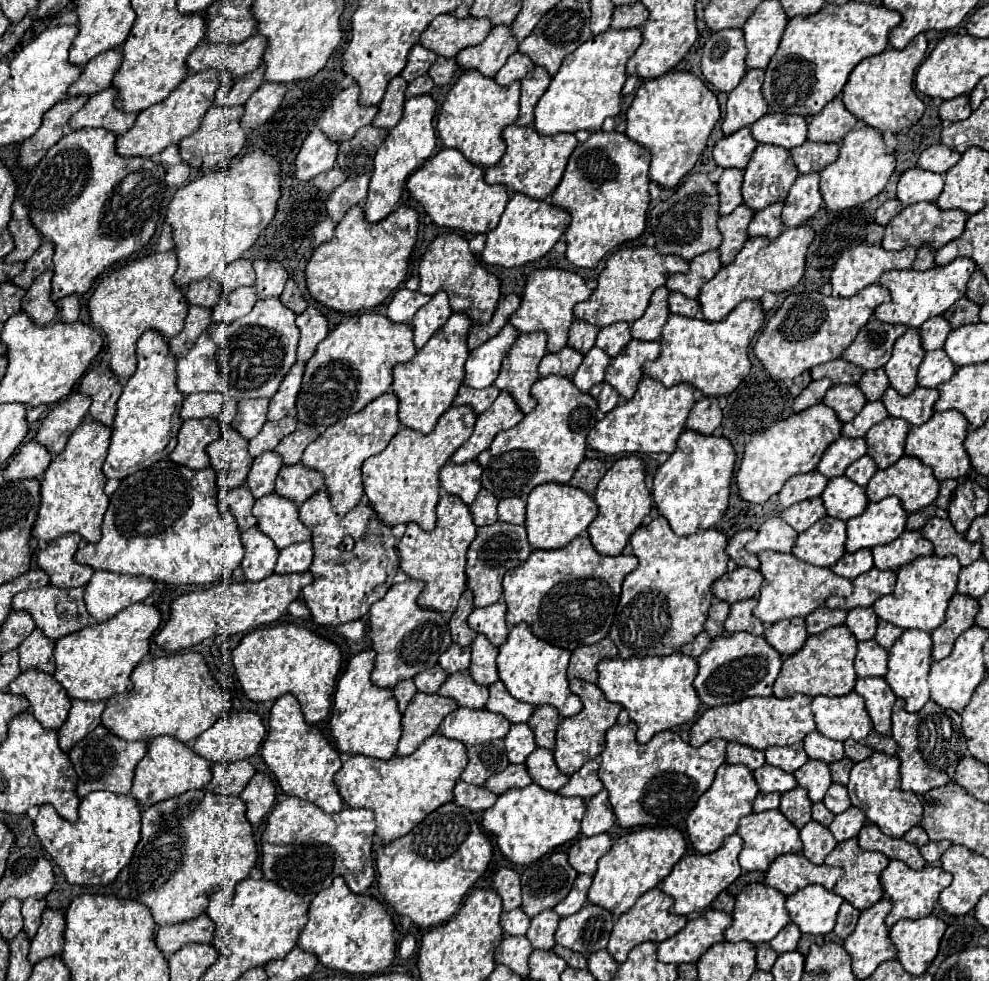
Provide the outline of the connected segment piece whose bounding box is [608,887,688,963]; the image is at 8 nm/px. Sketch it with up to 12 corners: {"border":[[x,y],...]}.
{"border":[[646,891],[610,933],[608,951],[624,963],[644,941],[666,941],[688,923],[674,901]]}

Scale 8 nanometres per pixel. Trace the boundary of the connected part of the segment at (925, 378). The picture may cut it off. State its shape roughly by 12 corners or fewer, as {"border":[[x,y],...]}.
{"border":[[944,349],[928,351],[918,385],[938,387],[956,373]]}

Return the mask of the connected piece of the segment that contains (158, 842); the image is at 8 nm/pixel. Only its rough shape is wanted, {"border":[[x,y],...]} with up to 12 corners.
{"border":[[206,789],[142,811],[130,899],[158,925],[206,911],[258,847]]}

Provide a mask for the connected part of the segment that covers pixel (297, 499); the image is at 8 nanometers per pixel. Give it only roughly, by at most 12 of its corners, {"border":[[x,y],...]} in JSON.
{"border":[[302,463],[280,469],[274,491],[302,505],[324,475]]}

